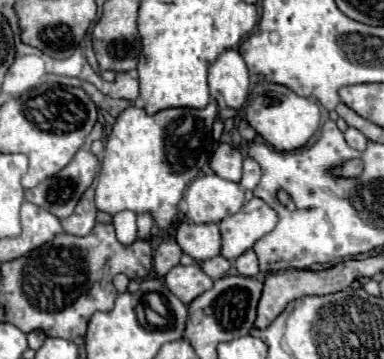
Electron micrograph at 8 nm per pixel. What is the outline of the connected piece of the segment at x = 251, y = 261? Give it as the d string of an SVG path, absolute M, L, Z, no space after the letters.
M248 250L248 252L244 252L240 258L236 258L236 260L234 260L234 266L236 266L236 270L238 270L242 276L258 276L258 274L260 274L258 258L256 258L254 250Z

